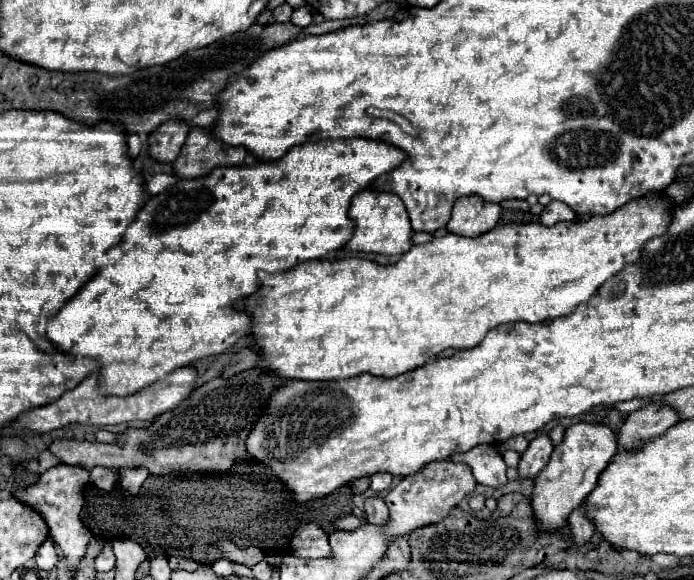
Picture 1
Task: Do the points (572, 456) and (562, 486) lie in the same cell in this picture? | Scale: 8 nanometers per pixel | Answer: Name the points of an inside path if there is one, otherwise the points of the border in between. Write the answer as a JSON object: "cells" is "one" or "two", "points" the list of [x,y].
{"cells":"one","points":[[572,479]]}

